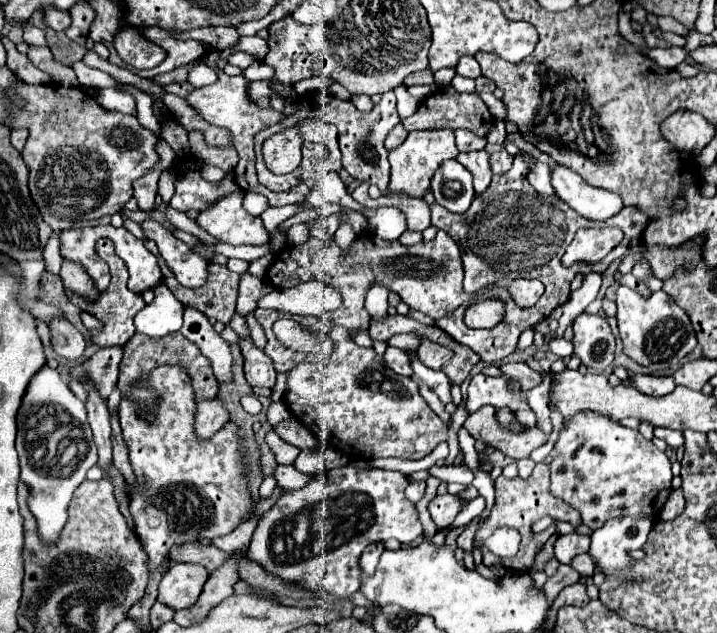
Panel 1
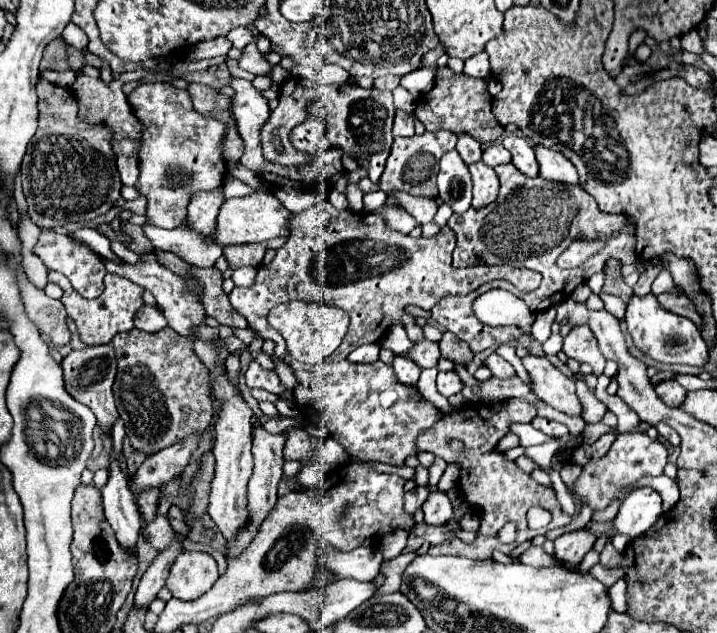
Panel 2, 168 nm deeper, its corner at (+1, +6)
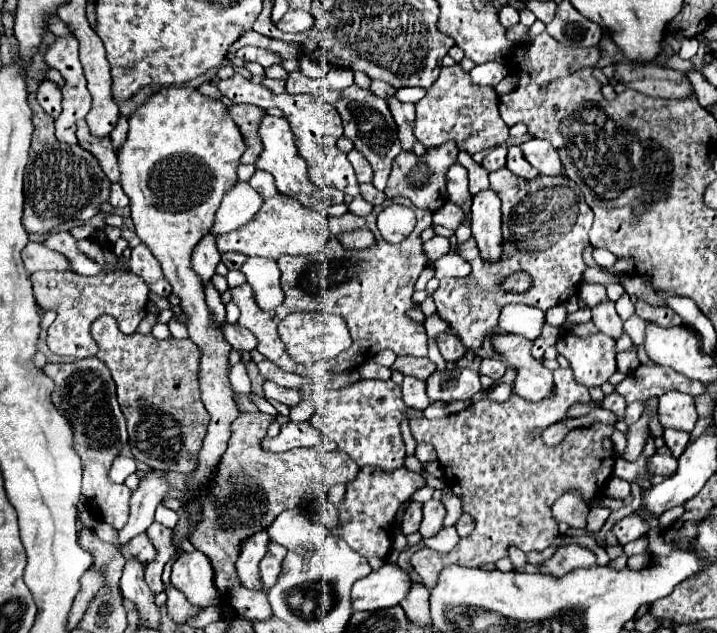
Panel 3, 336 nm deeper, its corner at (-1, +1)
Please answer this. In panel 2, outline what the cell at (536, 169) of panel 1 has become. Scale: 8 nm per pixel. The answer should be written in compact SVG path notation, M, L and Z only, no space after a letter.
M509 134L505 140L503 140L503 146L511 152L513 156L513 164L529 178L535 178L539 176L539 164L537 164L537 158L535 158L535 150L533 146L525 140L525 138L519 138L515 134Z

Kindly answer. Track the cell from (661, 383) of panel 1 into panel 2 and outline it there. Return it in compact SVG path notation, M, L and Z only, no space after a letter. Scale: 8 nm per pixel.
M663 380L659 384L655 384L655 392L659 398L663 398L665 404L669 406L679 406L681 400L685 398L685 388L677 382L677 380Z

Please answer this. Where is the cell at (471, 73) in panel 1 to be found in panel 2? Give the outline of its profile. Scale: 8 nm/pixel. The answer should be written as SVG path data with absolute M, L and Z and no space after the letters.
M479 52L471 58L465 60L465 74L469 76L475 76L475 78L487 78L491 76L491 70L489 70L489 58L485 52Z

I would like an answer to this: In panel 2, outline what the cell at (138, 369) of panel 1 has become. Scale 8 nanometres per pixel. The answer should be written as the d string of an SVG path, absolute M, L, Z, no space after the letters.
M167 326L153 334L133 328L131 332L117 334L111 342L119 362L115 378L117 412L125 422L133 448L153 454L175 444L189 432L203 432L211 424L213 402L209 396L209 372L197 360L189 340Z

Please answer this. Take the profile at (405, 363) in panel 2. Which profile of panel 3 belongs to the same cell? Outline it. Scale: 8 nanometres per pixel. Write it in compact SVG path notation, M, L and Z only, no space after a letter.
M405 377L401 389L403 389L403 401L407 407L423 411L431 405L431 401L425 393L425 381L419 381L415 377Z

